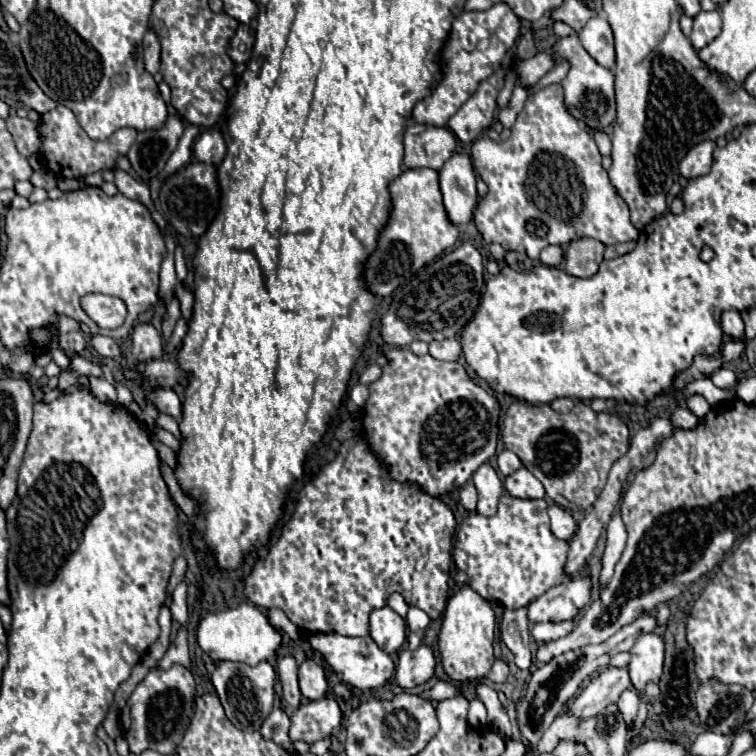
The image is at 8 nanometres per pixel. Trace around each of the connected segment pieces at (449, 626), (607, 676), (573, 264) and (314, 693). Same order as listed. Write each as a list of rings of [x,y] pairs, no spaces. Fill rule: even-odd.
[[[462,586],[450,600],[444,612],[444,622],[438,634],[440,658],[448,678],[456,682],[476,682],[488,676],[494,662],[494,610],[488,600],[476,594],[470,586]]]
[[[606,666],[570,704],[570,710],[580,718],[590,718],[600,714],[608,704],[614,704],[620,694],[632,688],[628,668]]]
[[[578,238],[570,242],[562,268],[578,278],[590,278],[598,272],[598,264],[602,262],[604,244],[594,238]]]
[[[308,658],[306,662],[300,664],[298,680],[300,680],[300,690],[302,690],[304,698],[320,700],[326,696],[328,680],[324,674],[324,668],[320,664],[316,664],[312,658]]]

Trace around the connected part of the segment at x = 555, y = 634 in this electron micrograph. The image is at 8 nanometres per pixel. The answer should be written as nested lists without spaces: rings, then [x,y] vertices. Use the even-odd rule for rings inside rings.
[[[576,618],[574,620],[564,620],[560,624],[534,624],[530,632],[538,642],[550,642],[550,640],[566,636],[574,628],[574,624],[576,624]]]

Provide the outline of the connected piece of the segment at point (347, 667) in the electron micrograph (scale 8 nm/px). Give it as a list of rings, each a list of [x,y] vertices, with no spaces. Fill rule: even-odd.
[[[336,632],[328,634],[312,634],[310,644],[314,650],[318,650],[326,664],[334,670],[340,682],[350,684],[360,690],[378,690],[382,688],[394,674],[394,662],[392,658],[376,646],[376,642],[370,636],[340,636]]]

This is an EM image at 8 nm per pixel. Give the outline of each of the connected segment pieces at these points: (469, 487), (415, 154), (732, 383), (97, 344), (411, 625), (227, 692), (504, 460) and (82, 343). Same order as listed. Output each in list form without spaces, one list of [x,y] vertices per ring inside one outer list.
[[[468,482],[462,490],[460,490],[460,504],[470,510],[470,512],[476,512],[476,500],[478,500],[478,494],[476,494],[476,488],[472,482]]]
[[[410,122],[404,134],[406,168],[440,170],[456,150],[456,136],[448,128]]]
[[[728,368],[716,370],[716,372],[710,376],[710,380],[714,382],[714,386],[724,388],[724,390],[738,386],[738,376],[736,376],[736,372],[732,372],[732,370],[728,370]]]
[[[92,334],[90,344],[92,344],[92,348],[94,348],[100,356],[104,356],[104,358],[118,358],[118,356],[120,356],[120,346],[118,346],[118,342],[112,340],[112,338],[108,338],[108,336]]]
[[[410,606],[406,614],[406,622],[408,622],[408,648],[416,650],[422,644],[422,636],[426,626],[430,624],[430,618],[420,608]]]
[[[222,660],[218,662],[216,670],[212,672],[212,684],[220,696],[226,716],[240,730],[260,730],[262,722],[266,720],[274,704],[274,682],[276,682],[276,670],[270,662],[248,666],[240,662]]]
[[[502,450],[502,452],[498,454],[498,468],[500,468],[500,472],[502,472],[504,476],[516,472],[520,466],[522,466],[522,462],[520,462],[520,458],[518,458],[514,452]]]
[[[68,332],[68,334],[62,334],[58,338],[58,344],[60,348],[68,354],[68,352],[76,352],[80,354],[84,348],[86,348],[86,340],[82,336],[82,332]]]

